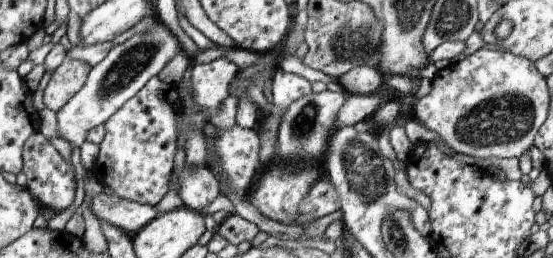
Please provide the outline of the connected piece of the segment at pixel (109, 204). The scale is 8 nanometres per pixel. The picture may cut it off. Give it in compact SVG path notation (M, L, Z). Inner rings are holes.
M114 193L95 195L90 209L99 220L111 223L131 237L158 216L155 206L122 199Z

